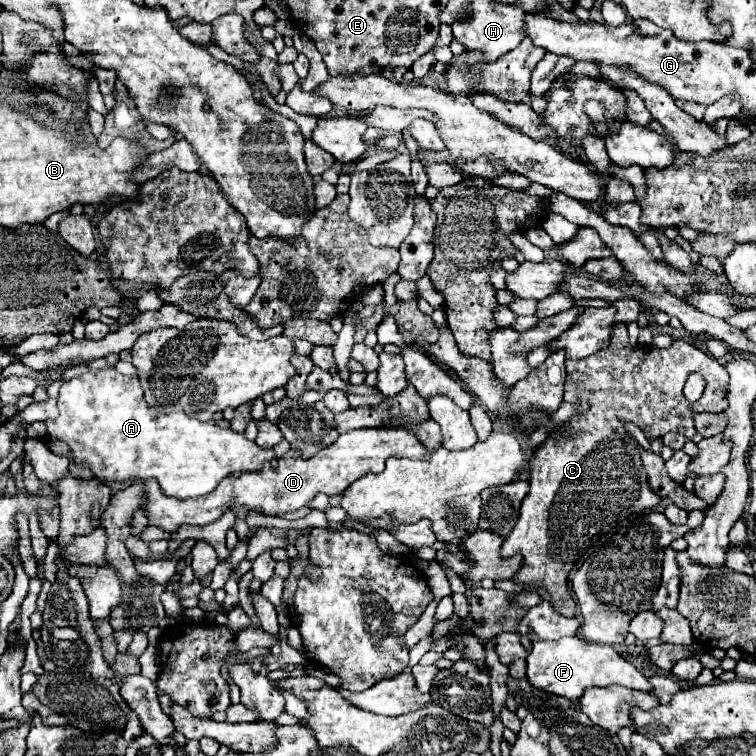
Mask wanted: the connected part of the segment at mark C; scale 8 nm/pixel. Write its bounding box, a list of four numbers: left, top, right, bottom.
[501,325,729,617]

